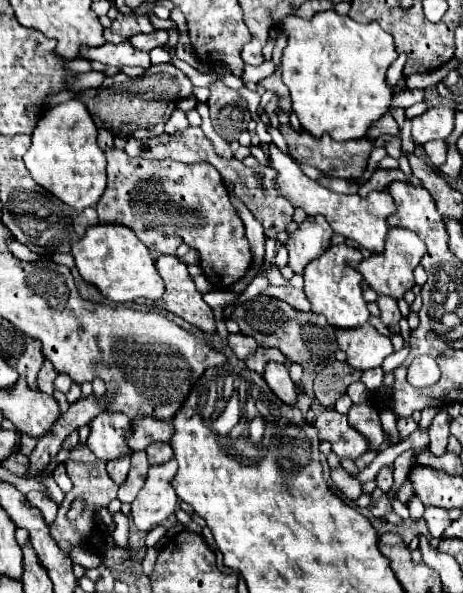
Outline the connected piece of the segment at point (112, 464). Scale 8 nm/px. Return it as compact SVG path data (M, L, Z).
M129 456L109 460L107 462L107 472L109 472L109 476L113 478L115 484L121 484L127 478L127 472L129 472Z

